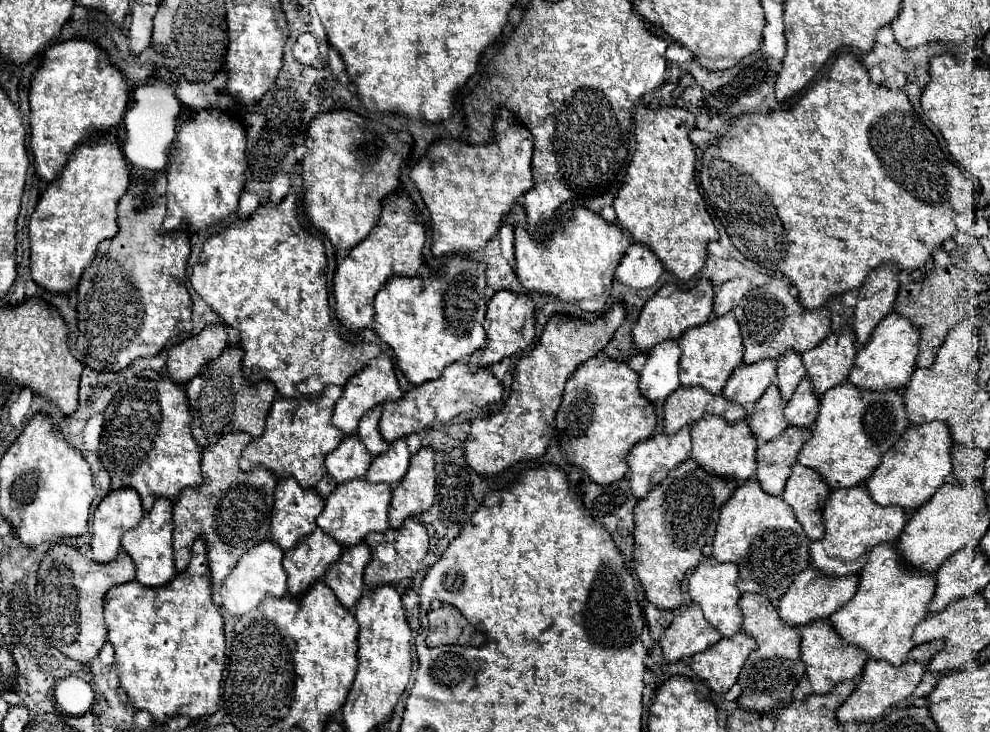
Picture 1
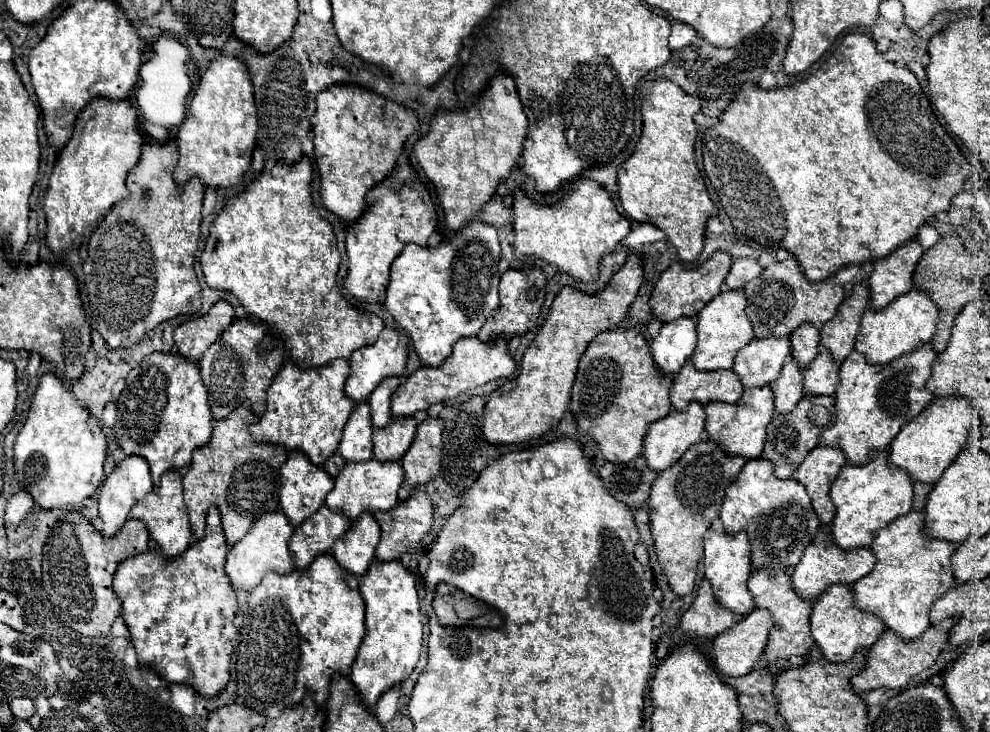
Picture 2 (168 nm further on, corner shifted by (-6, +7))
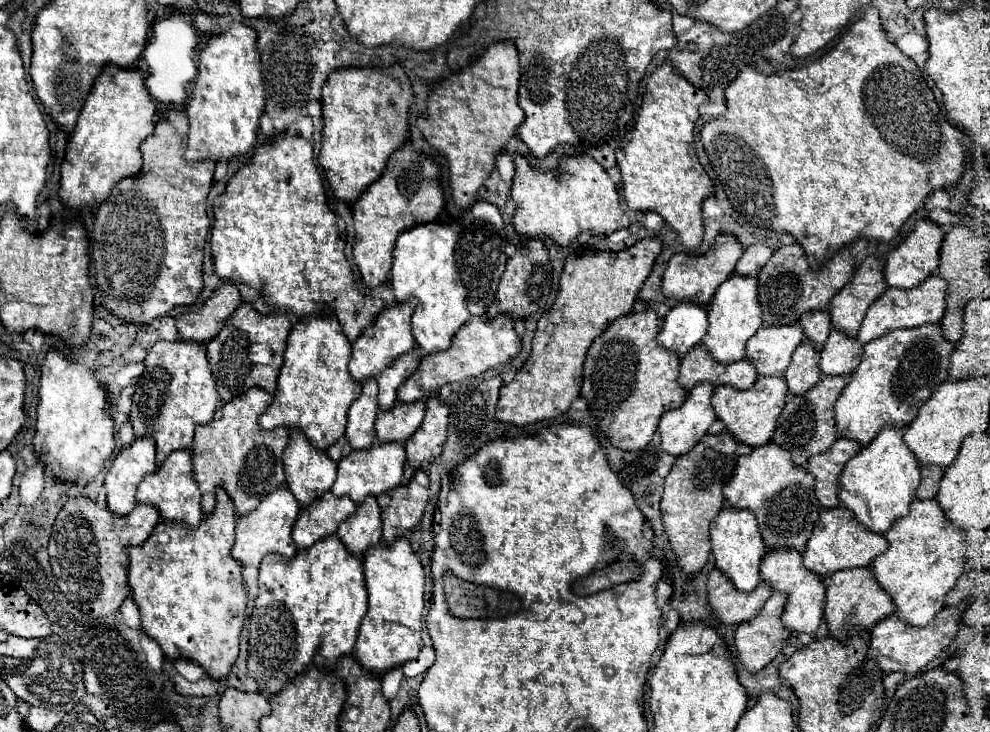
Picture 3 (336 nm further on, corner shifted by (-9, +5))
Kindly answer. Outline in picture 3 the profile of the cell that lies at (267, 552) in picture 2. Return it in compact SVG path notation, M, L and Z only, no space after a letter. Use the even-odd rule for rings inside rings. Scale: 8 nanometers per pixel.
M285 486L271 492L267 498L263 498L263 502L259 504L259 508L255 508L255 512L237 520L235 546L231 550L233 560L239 562L241 566L259 568L261 560L267 554L279 554L285 558L293 558L297 554L297 548L295 548L295 544L291 544L291 532L293 532L293 524L295 524L299 512L301 512L301 506L297 504L295 496Z

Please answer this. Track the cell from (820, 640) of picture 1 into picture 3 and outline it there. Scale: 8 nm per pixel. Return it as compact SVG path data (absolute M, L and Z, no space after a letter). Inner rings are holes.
M857 568L851 572L835 572L835 576L829 578L823 620L827 622L829 636L837 638L839 642L847 644L851 634L871 630L875 624L891 616L891 612L895 612L895 604L891 604L887 592L883 592L883 588L879 588L879 584L871 580L871 572L867 572L867 568L861 570Z

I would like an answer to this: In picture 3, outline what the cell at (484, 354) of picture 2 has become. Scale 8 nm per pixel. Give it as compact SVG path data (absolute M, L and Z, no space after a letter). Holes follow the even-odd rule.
M497 316L495 320L487 320L487 318L469 320L469 324L457 332L447 352L439 352L439 356L425 356L419 362L419 368L415 370L415 374L409 376L397 390L397 400L405 404L427 400L435 396L445 384L475 378L487 372L489 368L509 364L513 358L517 358L519 352L521 352L521 340L517 338L513 330L511 316Z

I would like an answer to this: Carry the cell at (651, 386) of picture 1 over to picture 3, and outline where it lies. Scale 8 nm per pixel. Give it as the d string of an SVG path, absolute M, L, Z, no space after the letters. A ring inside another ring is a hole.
M675 304L665 320L663 328L657 334L657 342L677 356L685 356L693 346L701 342L707 332L707 314L703 308L695 308L693 304Z

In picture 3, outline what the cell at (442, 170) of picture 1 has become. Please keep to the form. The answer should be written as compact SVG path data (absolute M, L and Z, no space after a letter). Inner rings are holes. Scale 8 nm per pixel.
M511 42L493 44L475 64L435 84L427 104L429 114L417 120L423 138L445 158L453 202L463 210L477 200L479 188L495 170L497 156L525 120L517 94L519 78L517 48Z

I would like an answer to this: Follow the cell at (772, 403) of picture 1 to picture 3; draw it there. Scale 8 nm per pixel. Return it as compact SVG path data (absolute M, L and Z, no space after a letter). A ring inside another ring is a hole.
M803 340L793 352L793 360L785 372L791 396L803 396L817 384L817 380L821 378L817 364L819 364L819 352L815 352L809 340Z

